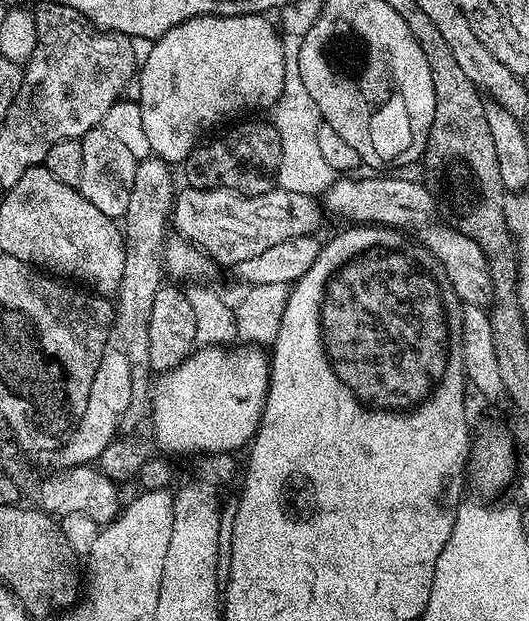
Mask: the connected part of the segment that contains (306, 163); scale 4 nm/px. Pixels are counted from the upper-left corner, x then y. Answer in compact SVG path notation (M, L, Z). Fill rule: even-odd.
M291 56L291 68L285 68L285 82L287 92L281 90L283 104L277 102L273 109L273 123L277 134L281 134L281 166L275 182L287 192L315 198L335 183L337 174L321 154L317 142L321 117L317 110L317 102L311 104L313 97L305 87L305 82L301 82L301 70L295 72L295 56Z

